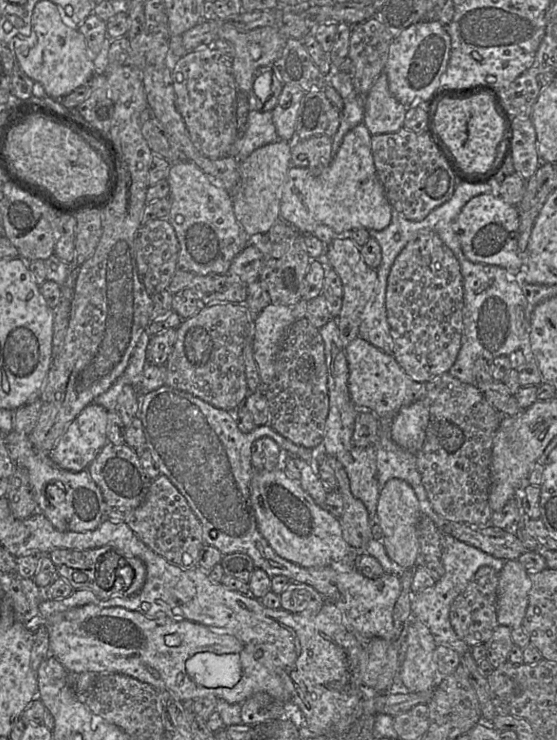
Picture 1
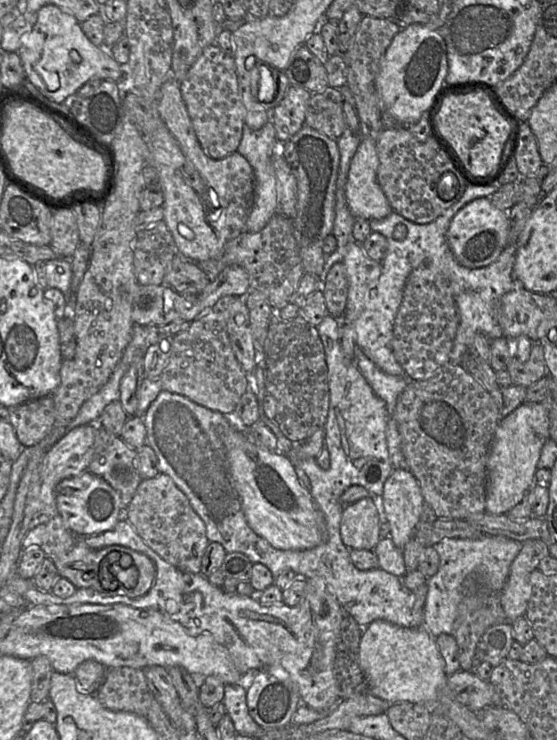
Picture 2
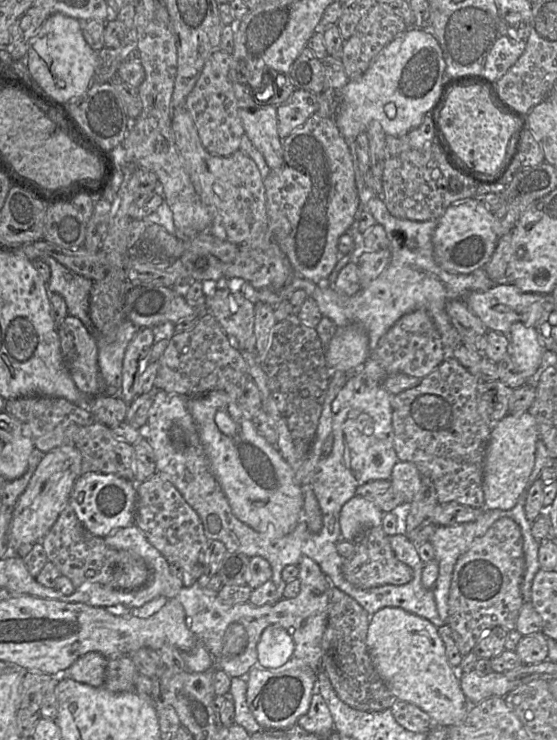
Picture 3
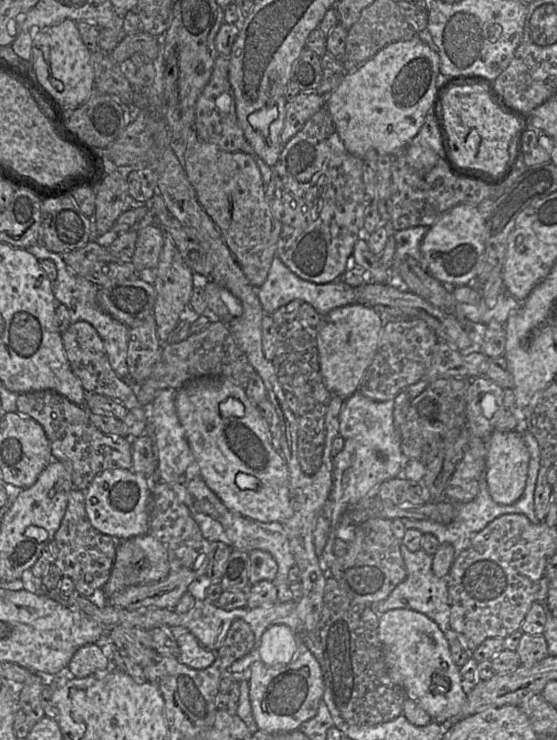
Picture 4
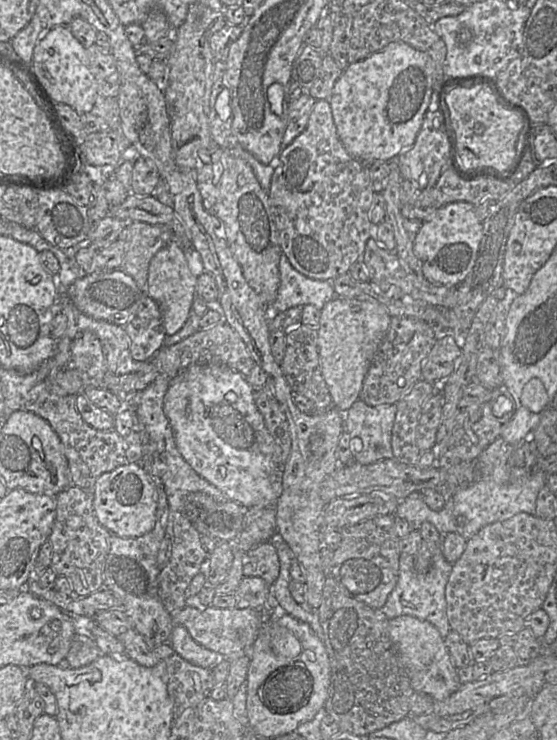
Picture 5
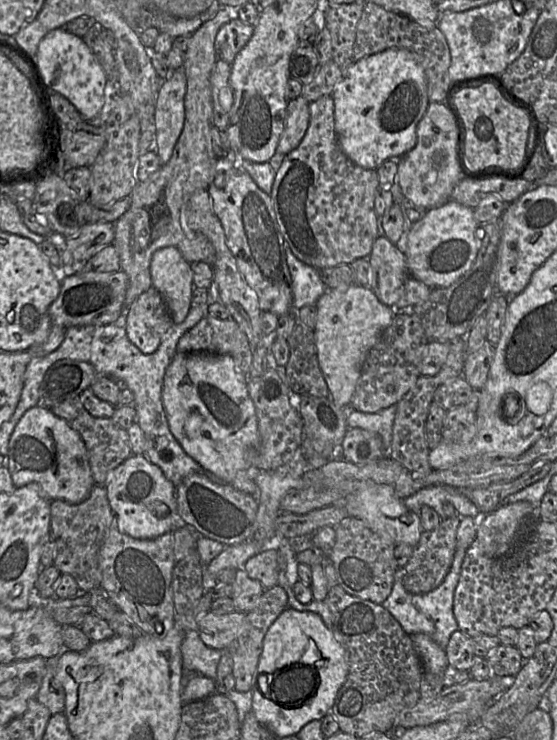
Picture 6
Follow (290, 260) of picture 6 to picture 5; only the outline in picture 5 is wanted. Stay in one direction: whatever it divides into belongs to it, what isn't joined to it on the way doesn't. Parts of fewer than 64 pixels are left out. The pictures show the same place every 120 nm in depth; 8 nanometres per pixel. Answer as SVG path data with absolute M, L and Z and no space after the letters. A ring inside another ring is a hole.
M283 253L278 268L280 284L276 299L269 305L277 312L307 304L321 310L327 302L336 297L331 281L306 277L292 267Z

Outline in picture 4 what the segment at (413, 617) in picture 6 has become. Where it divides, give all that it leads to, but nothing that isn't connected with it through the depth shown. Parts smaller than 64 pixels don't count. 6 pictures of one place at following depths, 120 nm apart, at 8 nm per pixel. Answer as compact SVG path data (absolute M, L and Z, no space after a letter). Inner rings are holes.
M401 543L400 552L407 569L406 578L384 600L371 607L380 615L388 610L397 608L408 608L418 611L434 620L444 633L450 628L448 578L439 578L433 573L433 555L428 554L425 550L420 549L413 552Z

